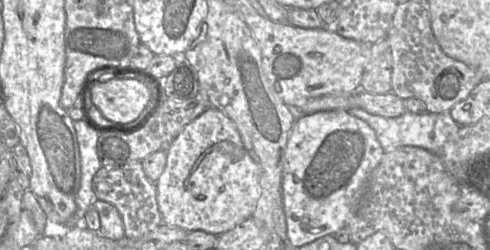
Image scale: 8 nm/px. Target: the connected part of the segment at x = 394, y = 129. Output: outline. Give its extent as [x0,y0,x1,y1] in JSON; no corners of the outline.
[349,108,460,157]

